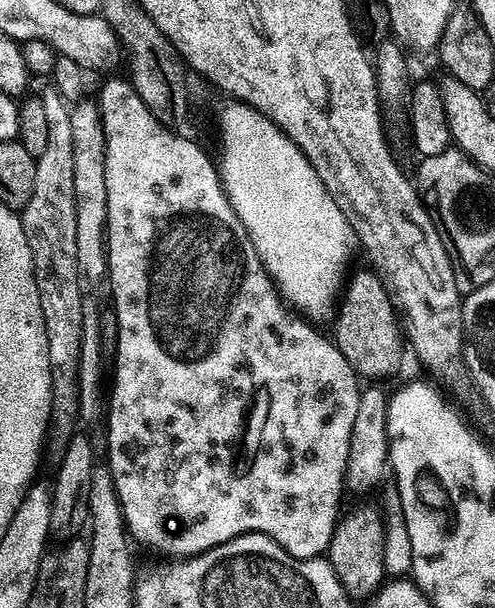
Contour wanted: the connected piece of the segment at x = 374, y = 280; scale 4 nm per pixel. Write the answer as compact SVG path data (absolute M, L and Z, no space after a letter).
M363 268L351 276L346 291L343 294L341 291L333 322L332 341L340 348L340 352L344 352L355 374L363 379L368 378L366 380L384 380L380 378L397 372L398 365L402 362L404 338L400 333L400 322L396 317L394 303L390 301L390 293L373 270Z

